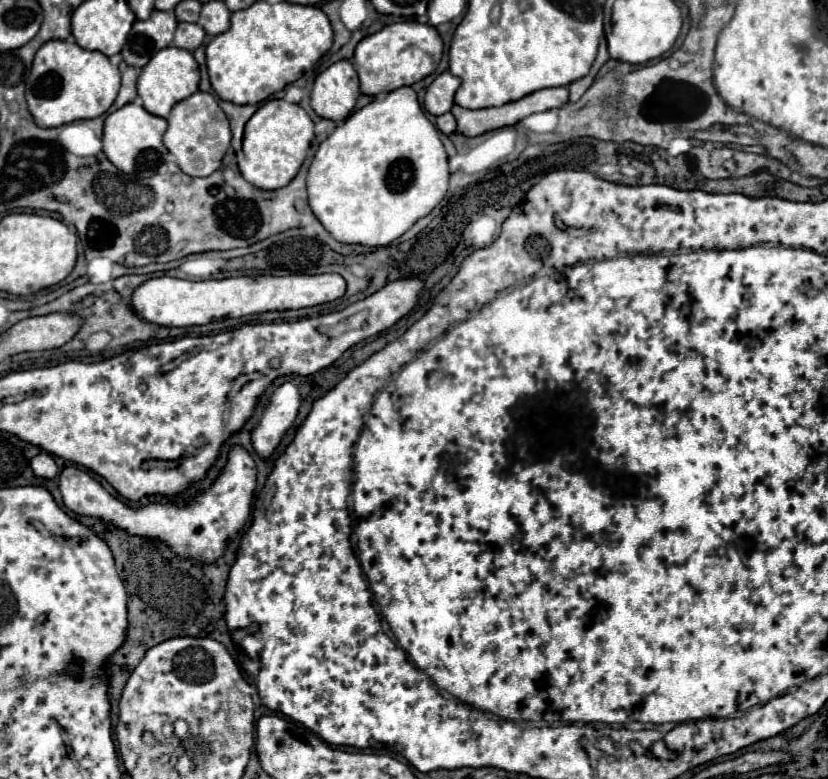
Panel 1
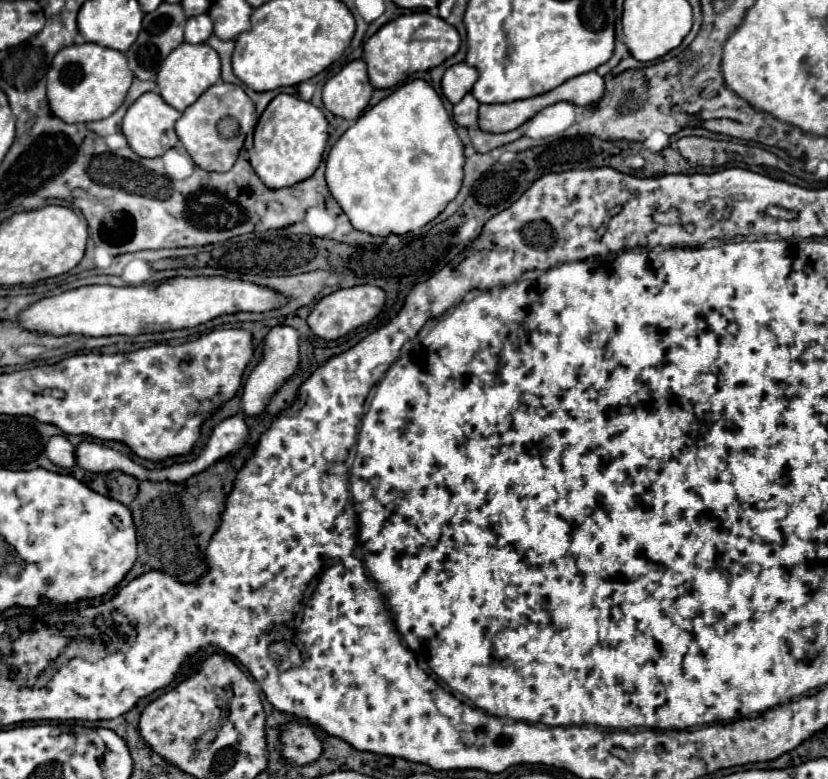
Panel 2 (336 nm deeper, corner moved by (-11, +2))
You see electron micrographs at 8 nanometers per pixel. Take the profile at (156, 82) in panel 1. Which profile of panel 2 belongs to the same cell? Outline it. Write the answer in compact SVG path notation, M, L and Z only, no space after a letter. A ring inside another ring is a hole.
M181 43L163 61L163 65L157 73L157 87L159 87L159 95L165 99L165 103L175 107L177 111L185 111L191 103L195 103L199 99L199 95L203 91L207 91L211 85L215 85L219 81L219 77L221 77L221 61L219 61L219 55L215 49L211 49L207 43L199 43L199 45Z

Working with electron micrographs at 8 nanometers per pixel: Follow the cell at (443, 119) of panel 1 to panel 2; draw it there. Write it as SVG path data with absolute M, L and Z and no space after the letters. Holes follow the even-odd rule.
M467 93L453 109L455 123L461 127L475 127L477 125L477 109L479 109L479 101L471 93Z

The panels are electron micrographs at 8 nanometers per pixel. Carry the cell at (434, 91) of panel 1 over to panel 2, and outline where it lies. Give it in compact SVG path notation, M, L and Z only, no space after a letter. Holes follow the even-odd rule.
M457 63L455 67L449 67L443 75L443 81L441 81L441 89L443 89L443 95L455 105L459 103L469 91L471 87L475 85L479 73L475 67L467 67L467 63Z

